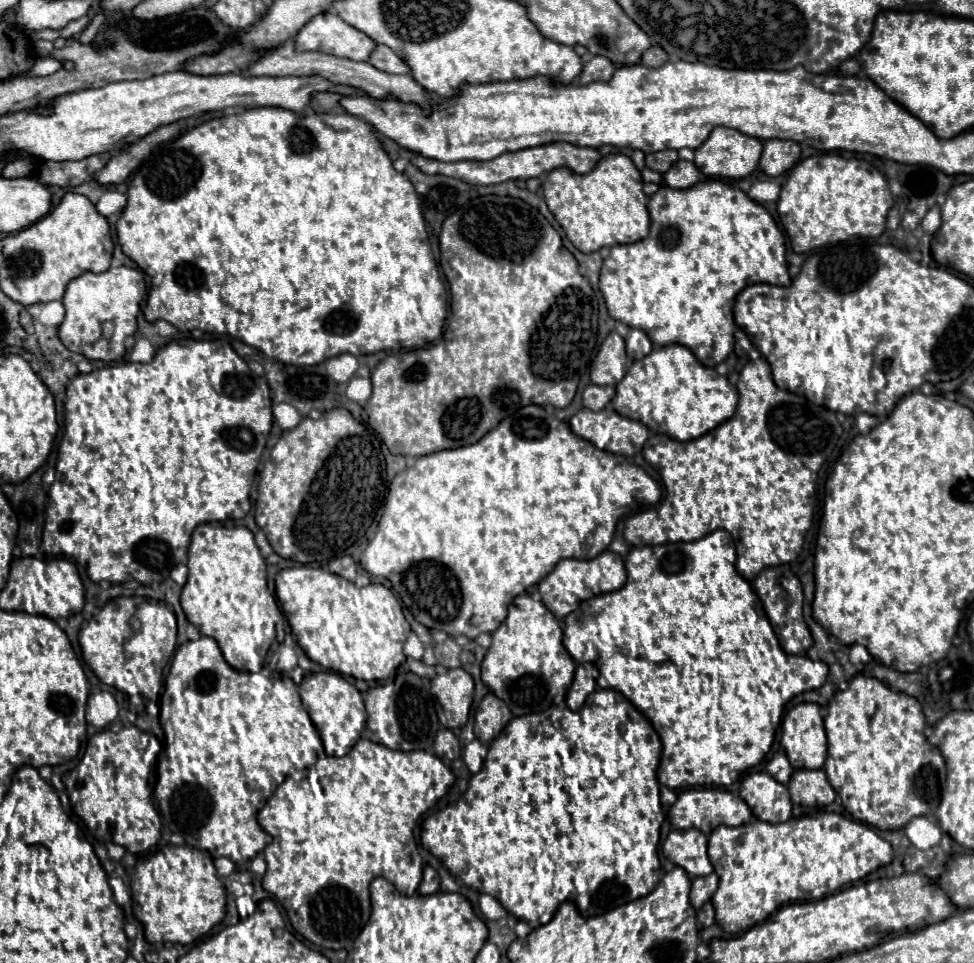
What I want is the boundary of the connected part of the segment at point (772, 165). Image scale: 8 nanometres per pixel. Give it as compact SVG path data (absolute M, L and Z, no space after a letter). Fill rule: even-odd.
M768 139L764 141L764 151L760 157L760 169L770 175L782 175L800 159L800 145L796 141L782 141L782 139Z

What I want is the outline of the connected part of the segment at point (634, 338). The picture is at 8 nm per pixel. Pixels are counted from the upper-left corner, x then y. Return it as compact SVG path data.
M630 329L628 335L624 337L624 341L626 341L626 353L630 359L642 359L652 351L650 339L640 329Z

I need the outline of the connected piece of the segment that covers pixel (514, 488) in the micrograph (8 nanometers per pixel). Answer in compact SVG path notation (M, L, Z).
M526 405L512 417L506 417L504 421L500 421L500 425L496 429L492 429L490 433L486 433L478 443L466 445L460 449L444 449L444 451L436 451L436 453L418 457L412 467L400 471L390 483L384 513L378 523L378 533L368 543L366 551L362 553L360 565L374 577L386 577L392 583L392 587L396 589L396 593L400 595L400 599L404 601L404 605L416 617L416 621L420 621L424 627L446 631L452 637L462 633L468 639L476 639L480 633L496 631L498 625L504 621L506 609L512 603L512 599L516 595L524 593L528 587L540 583L556 567L558 561L568 559L568 557L592 559L592 557L600 555L602 551L608 549L614 529L616 529L616 523L628 509L636 509L642 505L652 507L660 501L660 497L662 497L662 487L642 467L622 461L622 457L612 455L608 451L596 449L592 443L574 435L572 429L568 427L568 423L546 413L544 407Z

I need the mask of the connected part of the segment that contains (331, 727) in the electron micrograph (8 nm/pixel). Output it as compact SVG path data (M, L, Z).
M322 671L310 673L302 679L300 697L304 709L312 717L312 723L316 725L316 731L320 733L326 755L344 757L356 745L366 725L366 709L360 691L352 683L348 683L340 673Z

